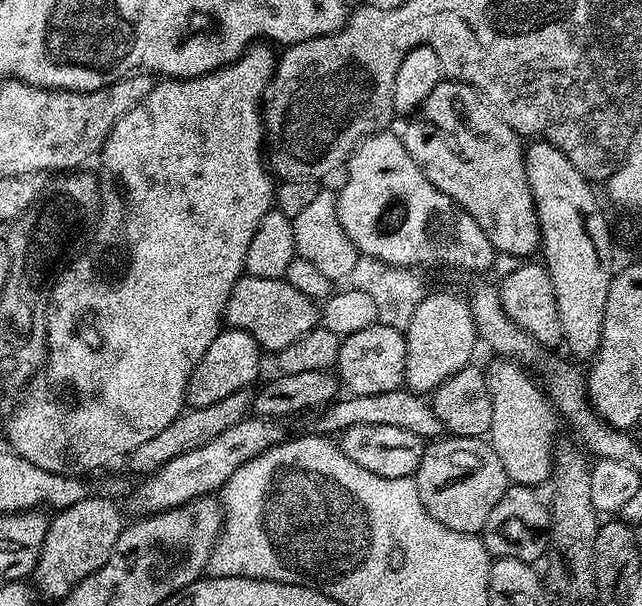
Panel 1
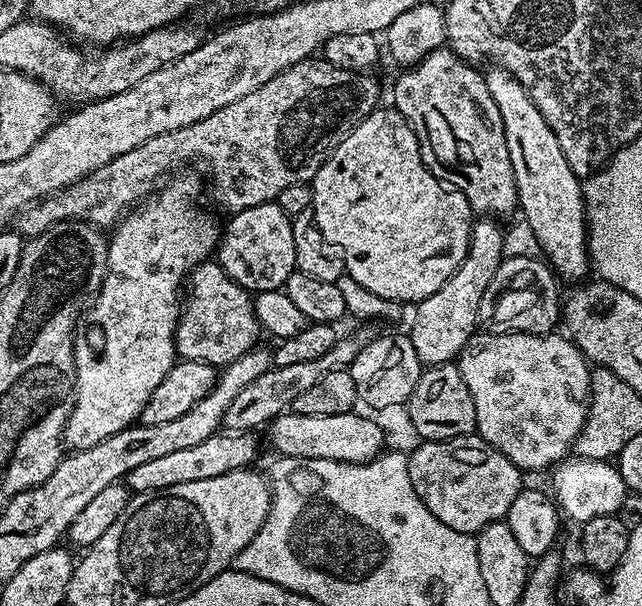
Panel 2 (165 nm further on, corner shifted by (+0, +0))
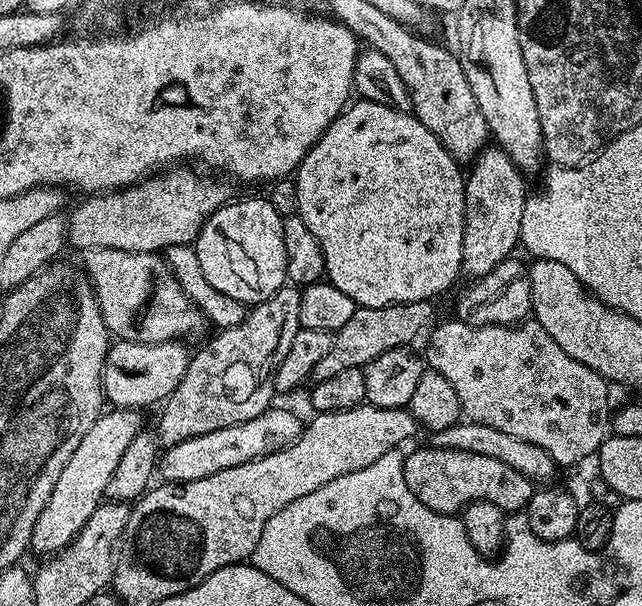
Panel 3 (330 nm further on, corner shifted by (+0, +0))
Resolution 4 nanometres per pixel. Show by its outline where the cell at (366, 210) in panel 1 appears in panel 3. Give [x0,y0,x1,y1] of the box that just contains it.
[294,98,465,308]

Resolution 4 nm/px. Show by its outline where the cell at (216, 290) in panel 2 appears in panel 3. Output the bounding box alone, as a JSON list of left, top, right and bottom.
[82,248,205,344]

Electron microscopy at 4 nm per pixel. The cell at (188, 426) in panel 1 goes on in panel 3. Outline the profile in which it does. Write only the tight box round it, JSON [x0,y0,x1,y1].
[311,300,434,381]

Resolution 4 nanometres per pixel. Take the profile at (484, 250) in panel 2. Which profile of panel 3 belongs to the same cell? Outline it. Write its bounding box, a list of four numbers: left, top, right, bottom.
[462,146,530,278]

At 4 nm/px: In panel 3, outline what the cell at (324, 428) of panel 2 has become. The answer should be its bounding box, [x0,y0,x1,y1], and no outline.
[158,406,302,484]

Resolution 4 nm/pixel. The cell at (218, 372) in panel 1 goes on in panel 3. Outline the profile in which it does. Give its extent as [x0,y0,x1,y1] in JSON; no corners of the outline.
[31,408,145,558]

